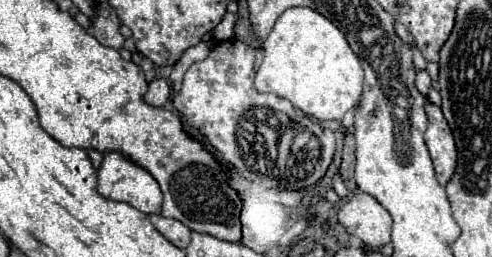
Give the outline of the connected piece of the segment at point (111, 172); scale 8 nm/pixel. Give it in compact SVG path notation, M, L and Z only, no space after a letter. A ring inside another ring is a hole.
M118 152L104 156L98 170L98 192L108 200L126 202L144 214L160 214L162 208L158 182Z

